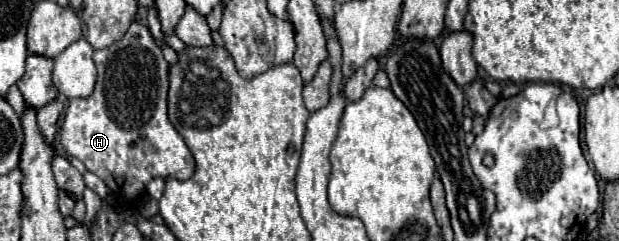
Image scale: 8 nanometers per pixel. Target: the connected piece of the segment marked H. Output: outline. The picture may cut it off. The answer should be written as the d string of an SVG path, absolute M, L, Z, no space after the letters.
M133 22L119 42L97 50L93 62L97 66L93 94L89 98L69 100L59 130L59 142L65 152L79 158L89 172L97 174L125 208L141 200L145 194L143 186L157 176L191 178L195 160L167 118L169 64L149 28Z

